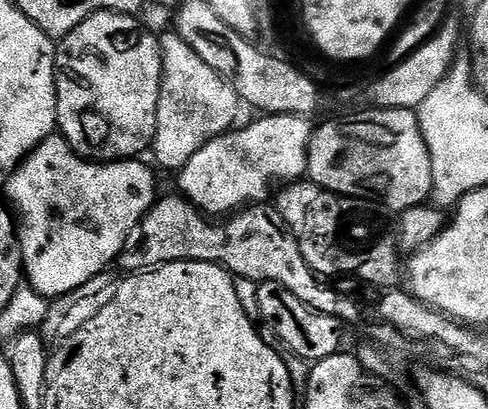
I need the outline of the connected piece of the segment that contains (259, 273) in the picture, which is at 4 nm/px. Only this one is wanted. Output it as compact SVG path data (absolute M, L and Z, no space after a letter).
M179 193L168 195L165 199L164 196L157 198L156 203L149 209L148 216L130 233L128 243L119 257L119 266L124 266L125 272L140 273L169 263L185 263L186 261L216 263L233 276L255 281L279 279L282 285L286 285L286 289L290 289L290 293L294 293L294 297L298 297L298 301L302 301L318 313L326 313L348 325L360 323L364 319L363 309L350 296L339 295L334 288L319 283L324 281L318 278L317 272L313 271L312 266L308 264L302 249L298 249L298 241L292 235L292 230L288 228L284 218L272 205L253 205L221 218L219 221L213 221L199 207L188 202Z

